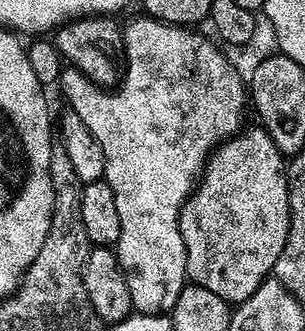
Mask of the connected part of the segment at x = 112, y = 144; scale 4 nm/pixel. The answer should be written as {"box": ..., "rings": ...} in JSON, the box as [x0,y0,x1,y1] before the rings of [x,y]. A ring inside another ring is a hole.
{"box":[59,16,247,314],"rings":[[[148,16],[140,17],[131,19],[129,23],[127,21],[124,23],[123,73],[120,75],[116,86],[112,88],[97,86],[85,74],[81,74],[73,66],[66,65],[61,71],[59,91],[61,90],[62,96],[69,101],[66,102],[68,109],[76,112],[79,120],[83,120],[83,124],[87,124],[87,128],[95,136],[95,140],[99,144],[99,148],[103,150],[103,160],[105,161],[105,176],[103,180],[111,188],[115,198],[115,209],[119,212],[119,240],[115,247],[117,267],[121,270],[121,279],[125,281],[127,286],[130,307],[139,314],[160,314],[187,285],[185,245],[177,224],[181,209],[186,200],[189,199],[190,194],[192,194],[194,186],[197,185],[205,169],[205,164],[209,161],[210,154],[221,143],[229,141],[242,129],[242,127],[240,128],[241,109],[247,106],[247,86],[243,78],[241,82],[236,68],[225,59],[224,52],[226,53],[226,51],[216,41],[213,41],[214,43],[208,42],[203,35],[196,34],[198,31],[193,28],[171,26],[167,22],[158,22],[156,18]]]}

